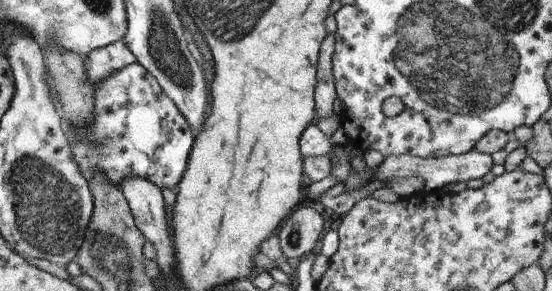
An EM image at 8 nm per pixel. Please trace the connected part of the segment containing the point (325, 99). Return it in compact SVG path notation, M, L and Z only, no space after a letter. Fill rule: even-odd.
M335 34L327 35L322 41L317 60L317 83L314 91L315 117L327 119L333 115L333 103L337 98L332 57L335 51Z

